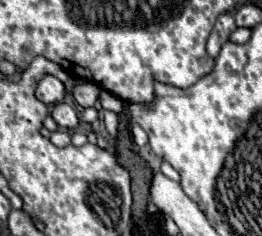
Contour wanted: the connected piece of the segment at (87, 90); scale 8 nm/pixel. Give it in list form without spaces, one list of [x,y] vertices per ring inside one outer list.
[[[86,81],[86,83],[76,85],[72,93],[74,93],[74,99],[76,99],[82,107],[92,107],[92,105],[98,101],[98,97],[100,97],[100,87]]]

